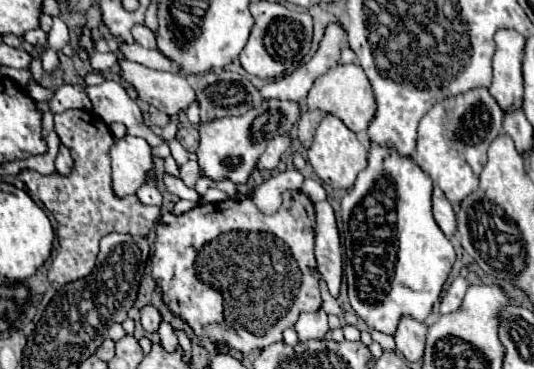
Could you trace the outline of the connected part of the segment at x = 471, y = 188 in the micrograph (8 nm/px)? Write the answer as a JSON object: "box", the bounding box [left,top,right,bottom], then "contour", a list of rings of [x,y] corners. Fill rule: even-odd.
{"box":[414,89,502,203],"contour":[[[474,89],[472,93],[454,95],[436,103],[422,117],[418,125],[418,145],[414,159],[444,191],[446,199],[456,203],[478,189],[478,175],[486,164],[488,145],[500,135],[500,131],[502,109],[488,89]],[[458,147],[465,147],[465,157]]]}

